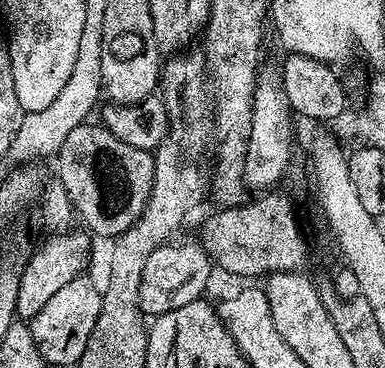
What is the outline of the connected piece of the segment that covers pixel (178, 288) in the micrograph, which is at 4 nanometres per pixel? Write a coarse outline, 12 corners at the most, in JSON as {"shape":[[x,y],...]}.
{"shape":[[201,241],[144,260],[138,306],[167,314],[203,297],[212,263]]}

